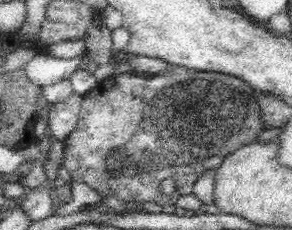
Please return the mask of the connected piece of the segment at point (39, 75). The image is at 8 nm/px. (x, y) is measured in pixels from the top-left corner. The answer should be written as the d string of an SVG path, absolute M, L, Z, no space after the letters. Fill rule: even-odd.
M87 50L82 57L73 59L55 58L48 53L37 53L25 67L25 73L29 81L38 87L58 83L62 77L68 78L78 69L83 57L86 57Z

